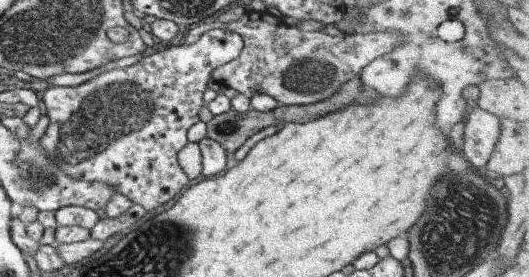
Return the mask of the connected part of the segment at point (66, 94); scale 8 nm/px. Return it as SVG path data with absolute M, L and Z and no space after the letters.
M211 29L209 32L202 34L198 42L194 42L194 44L186 45L183 43L177 46L164 45L164 49L147 56L138 62L138 64L134 64L134 66L115 68L103 72L95 78L92 78L92 80L88 80L78 86L72 86L70 88L51 87L49 90L46 90L44 95L40 98L43 112L50 119L48 130L46 130L44 137L40 139L40 144L42 144L42 148L44 148L44 154L46 154L62 172L66 172L66 174L72 176L72 178L83 179L90 182L104 182L104 184L109 184L112 188L116 188L116 193L119 193L118 186L120 186L120 192L122 192L123 196L126 196L133 205L139 205L146 211L156 210L156 208L164 206L164 204L170 202L176 194L180 194L190 182L190 178L186 176L184 170L180 167L177 157L178 152L189 142L187 140L188 130L200 121L200 110L202 110L206 104L203 96L204 92L208 89L211 74L216 68L223 67L224 64L230 63L240 56L242 48L243 41L238 34L225 29Z

